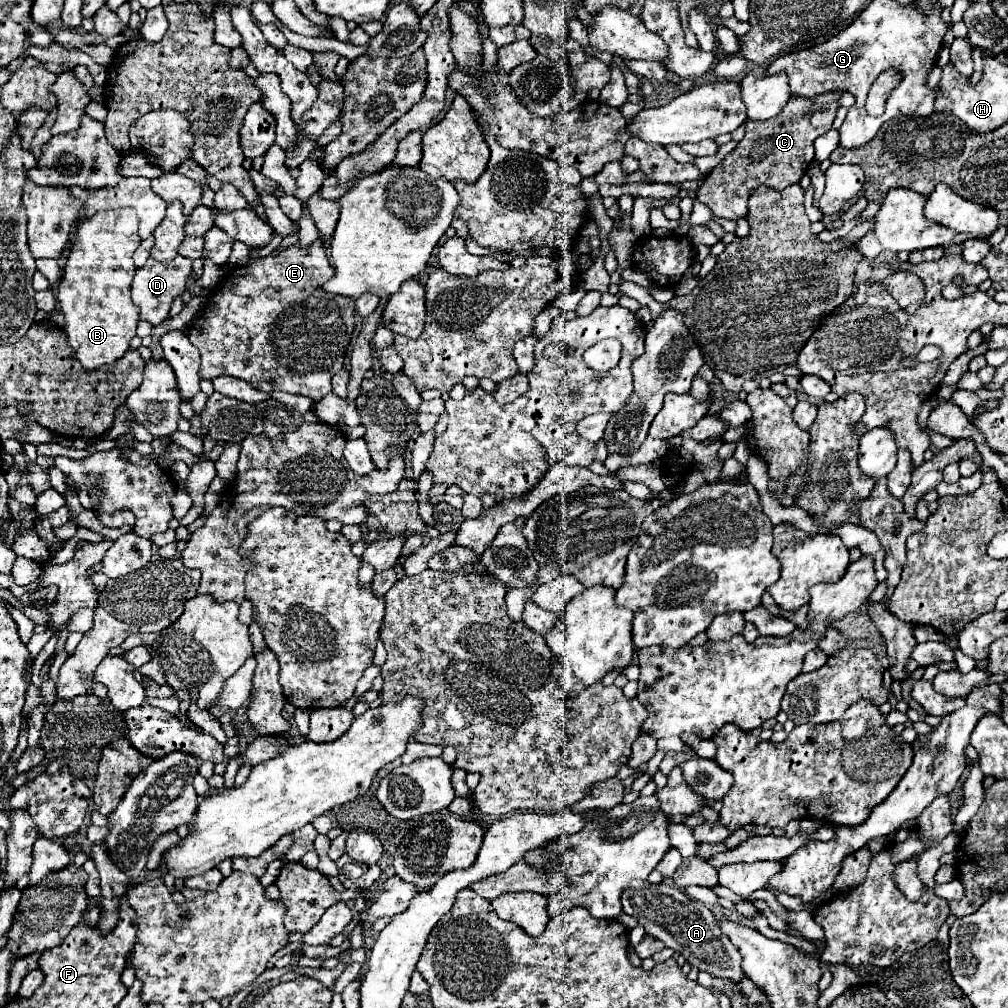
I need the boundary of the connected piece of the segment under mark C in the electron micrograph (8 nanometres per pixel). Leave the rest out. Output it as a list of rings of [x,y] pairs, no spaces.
[[[843,92],[821,94],[821,98],[789,98],[787,106],[777,118],[745,124],[745,138],[717,164],[705,178],[703,186],[697,190],[699,202],[709,206],[713,216],[725,220],[739,220],[747,216],[749,192],[765,184],[775,190],[783,190],[791,184],[799,184],[807,166],[813,162],[813,142],[817,136],[831,130],[837,116],[839,98]]]

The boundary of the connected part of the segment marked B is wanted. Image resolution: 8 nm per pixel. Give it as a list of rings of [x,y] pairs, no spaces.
[[[119,208],[81,218],[75,230],[75,240],[55,298],[65,316],[63,328],[75,350],[75,358],[79,358],[87,370],[119,360],[129,350],[129,342],[135,336],[139,310],[131,302],[131,280],[135,276],[133,252],[141,244],[137,222],[135,210]]]

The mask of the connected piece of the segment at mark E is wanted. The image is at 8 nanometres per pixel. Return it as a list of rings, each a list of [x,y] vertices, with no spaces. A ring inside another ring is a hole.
[[[321,242],[309,248],[293,246],[281,254],[271,254],[229,270],[189,330],[189,340],[201,354],[199,376],[205,380],[223,374],[235,376],[263,392],[281,390],[309,396],[315,402],[327,396],[331,392],[331,378],[343,368],[347,346],[355,330],[355,300],[325,292],[323,284],[329,278],[333,278],[333,268],[327,258],[327,248]]]

